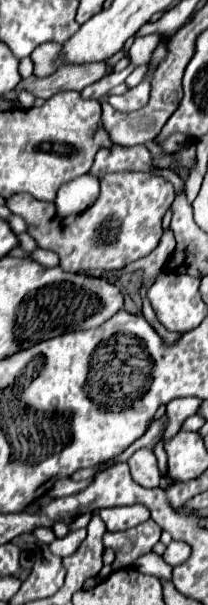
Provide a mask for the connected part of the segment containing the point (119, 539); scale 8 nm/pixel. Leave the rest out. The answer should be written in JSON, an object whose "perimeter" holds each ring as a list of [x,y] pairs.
{"perimeter":[[[152,519],[122,533],[106,533],[104,545],[112,547],[116,553],[112,569],[118,571],[128,567],[142,555],[150,553],[152,547],[160,541],[160,533],[162,529]]]}

